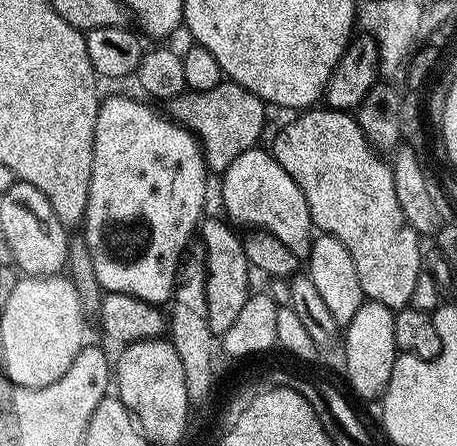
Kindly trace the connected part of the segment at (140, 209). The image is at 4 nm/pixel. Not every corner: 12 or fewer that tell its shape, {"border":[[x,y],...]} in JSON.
{"border":[[101,99],[82,233],[104,292],[164,306],[205,215],[195,136]]}

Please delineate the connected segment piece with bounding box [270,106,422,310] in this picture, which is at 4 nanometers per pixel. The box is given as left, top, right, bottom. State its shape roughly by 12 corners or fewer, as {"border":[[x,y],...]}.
{"border":[[301,111],[270,151],[367,299],[409,307],[422,240],[355,115]]}

